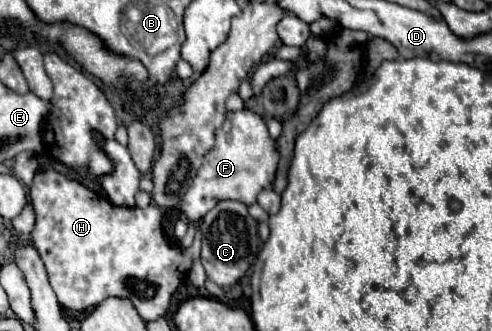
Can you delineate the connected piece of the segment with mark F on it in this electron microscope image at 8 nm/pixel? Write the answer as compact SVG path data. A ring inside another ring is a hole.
M249 109L231 111L227 113L223 127L217 131L215 147L205 155L205 161L197 177L193 179L193 185L189 187L189 193L185 193L181 211L191 223L199 223L205 213L209 213L209 209L213 209L213 205L217 205L219 201L233 199L245 205L253 205L257 203L257 195L273 185L277 163L277 141L269 135L265 119Z

